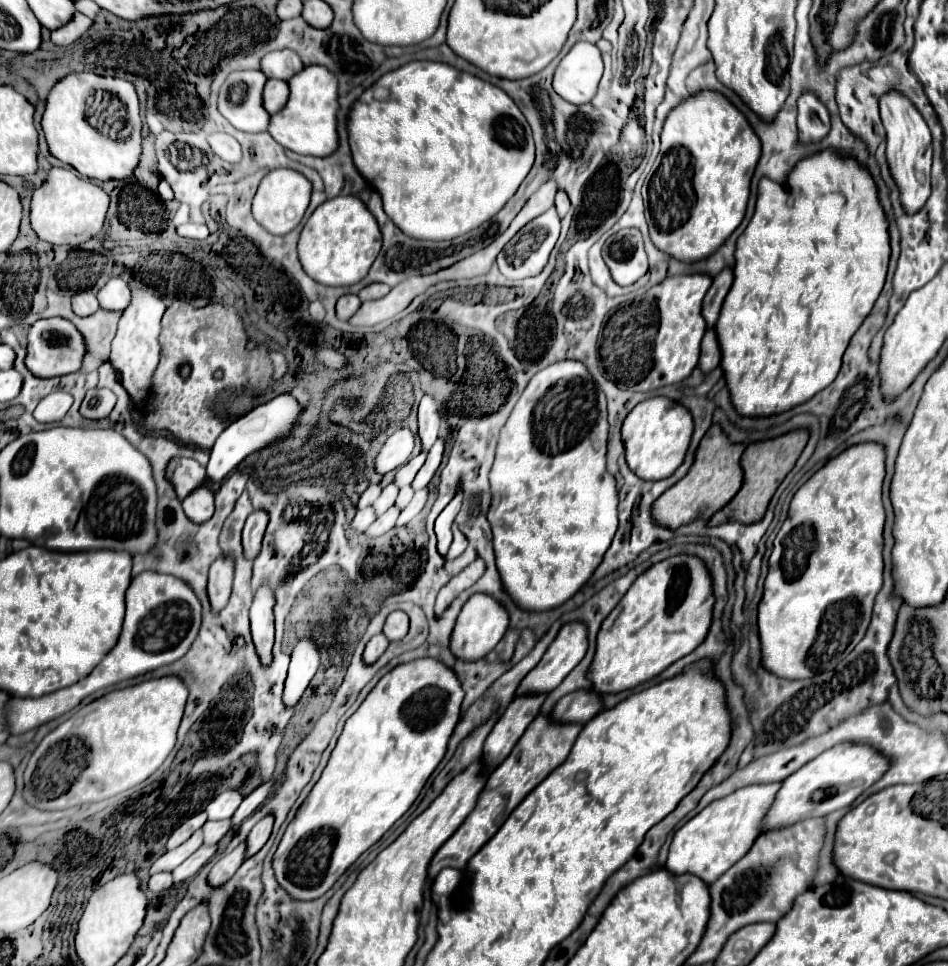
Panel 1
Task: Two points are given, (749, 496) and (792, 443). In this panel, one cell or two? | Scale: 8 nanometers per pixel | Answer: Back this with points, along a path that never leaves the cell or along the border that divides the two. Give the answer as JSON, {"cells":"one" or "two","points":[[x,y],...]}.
{"cells":"one","points":[[768,471]]}

